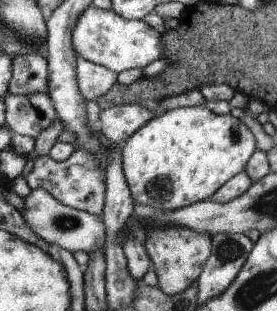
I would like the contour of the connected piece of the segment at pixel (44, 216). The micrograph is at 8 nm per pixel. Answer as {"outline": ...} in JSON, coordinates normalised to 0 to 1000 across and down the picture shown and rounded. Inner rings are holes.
{"outline":[[[152,605],[112,614],[112,624],[79,640],[87,672],[72,678],[76,695],[97,727],[159,775],[170,775],[173,788],[224,794],[260,814],[296,804],[318,820],[347,797],[379,801],[383,733],[365,698],[220,656]]]}

